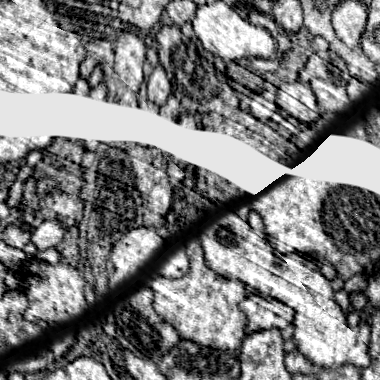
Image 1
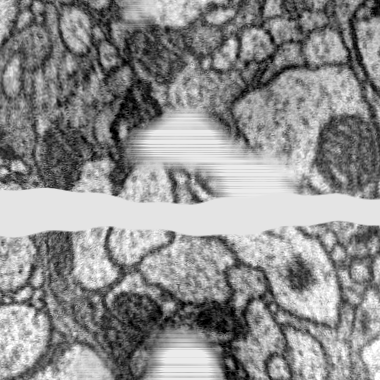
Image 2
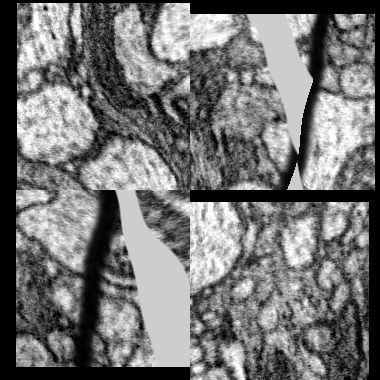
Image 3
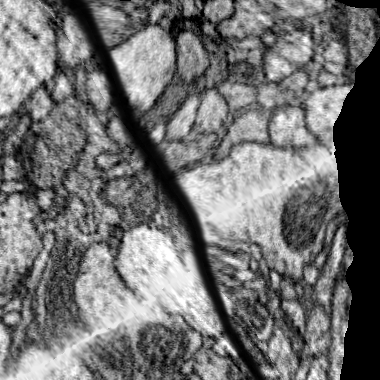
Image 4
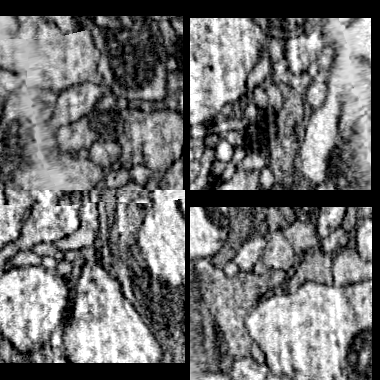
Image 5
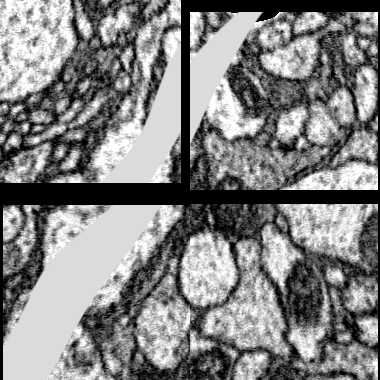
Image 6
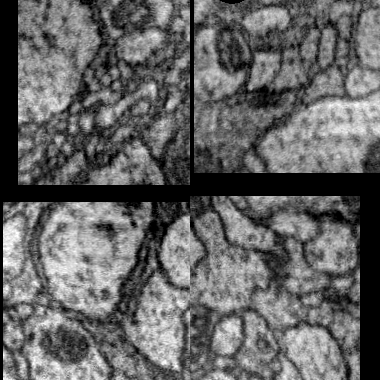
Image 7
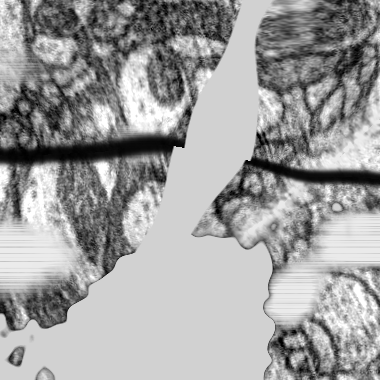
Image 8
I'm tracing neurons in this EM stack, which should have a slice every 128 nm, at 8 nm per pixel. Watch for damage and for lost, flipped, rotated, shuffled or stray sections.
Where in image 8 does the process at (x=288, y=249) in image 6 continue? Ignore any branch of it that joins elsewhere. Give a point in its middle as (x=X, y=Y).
(x=252, y=185)

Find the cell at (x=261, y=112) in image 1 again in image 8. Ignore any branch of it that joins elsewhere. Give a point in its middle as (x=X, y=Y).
(x=264, y=104)

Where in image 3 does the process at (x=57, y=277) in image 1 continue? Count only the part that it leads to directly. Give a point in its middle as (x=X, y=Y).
(x=49, y=38)

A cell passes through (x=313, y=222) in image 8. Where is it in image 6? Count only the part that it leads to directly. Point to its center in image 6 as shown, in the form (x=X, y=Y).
(x=363, y=294)

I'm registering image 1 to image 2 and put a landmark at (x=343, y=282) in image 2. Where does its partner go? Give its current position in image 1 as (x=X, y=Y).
(x=336, y=306)

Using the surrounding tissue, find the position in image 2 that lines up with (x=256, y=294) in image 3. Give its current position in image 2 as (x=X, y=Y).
(x=35, y=80)

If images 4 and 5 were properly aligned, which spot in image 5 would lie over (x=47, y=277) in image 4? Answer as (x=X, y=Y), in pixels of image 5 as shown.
(x=107, y=221)

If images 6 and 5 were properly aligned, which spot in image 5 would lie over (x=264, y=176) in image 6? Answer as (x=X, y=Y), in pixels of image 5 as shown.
(x=224, y=304)

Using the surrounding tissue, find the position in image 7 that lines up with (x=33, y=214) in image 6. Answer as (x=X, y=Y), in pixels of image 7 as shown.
(x=34, y=240)

